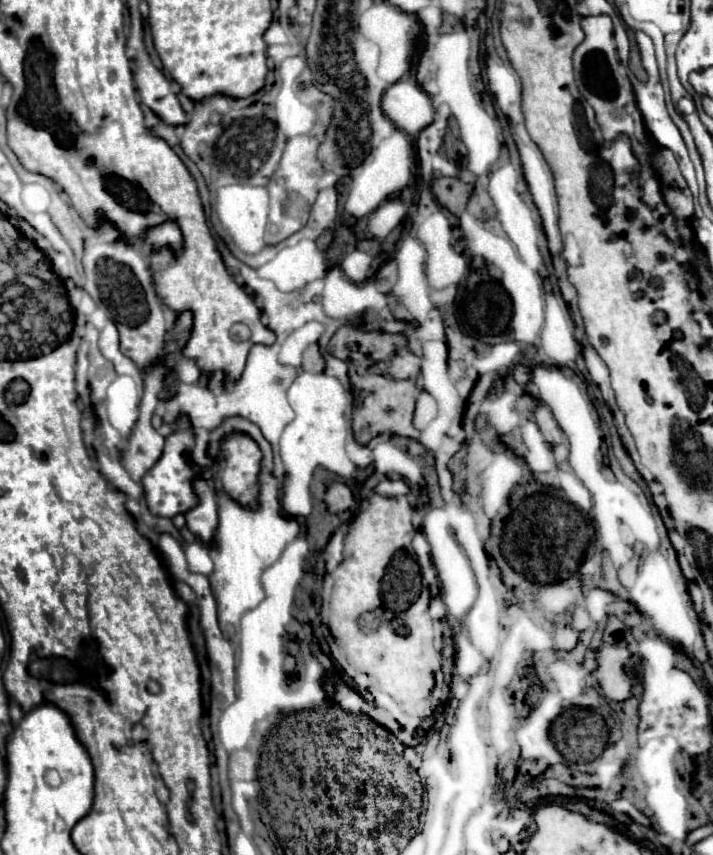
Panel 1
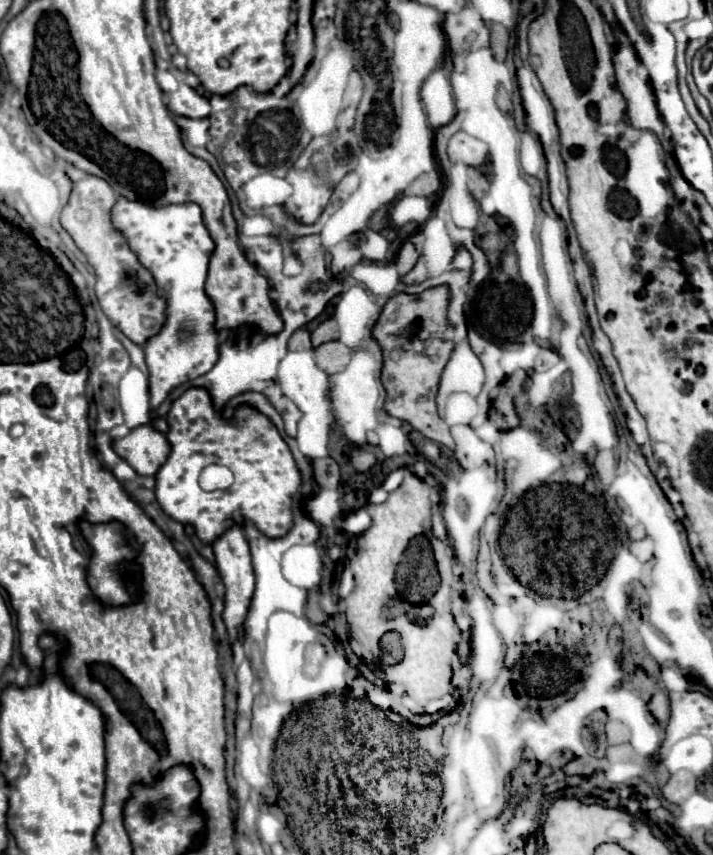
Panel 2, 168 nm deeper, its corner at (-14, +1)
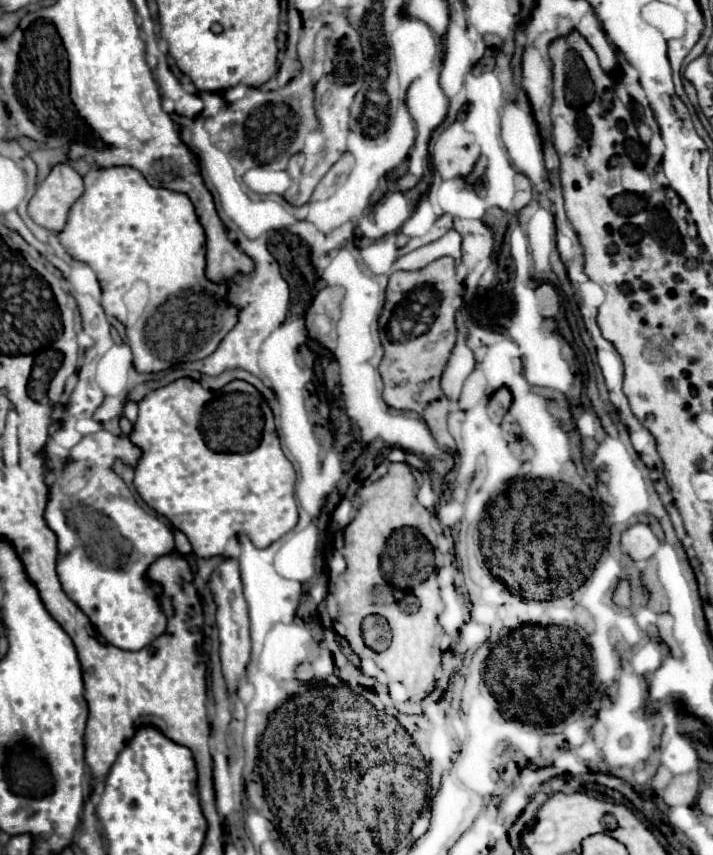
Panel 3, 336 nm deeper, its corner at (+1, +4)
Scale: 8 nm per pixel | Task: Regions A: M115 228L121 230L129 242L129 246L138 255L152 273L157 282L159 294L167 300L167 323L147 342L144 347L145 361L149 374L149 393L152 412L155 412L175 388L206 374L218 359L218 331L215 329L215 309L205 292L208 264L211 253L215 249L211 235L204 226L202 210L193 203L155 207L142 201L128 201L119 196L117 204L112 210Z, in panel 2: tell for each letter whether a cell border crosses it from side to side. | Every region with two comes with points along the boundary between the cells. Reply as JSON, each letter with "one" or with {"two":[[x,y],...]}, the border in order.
{"A":"one"}

